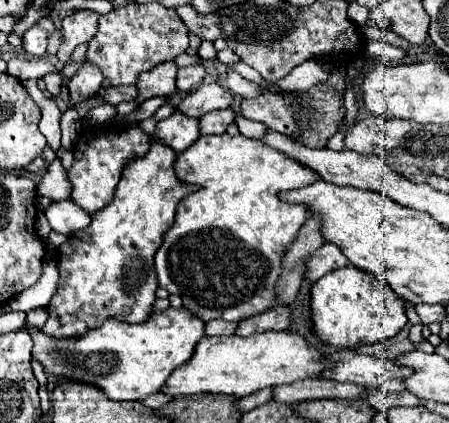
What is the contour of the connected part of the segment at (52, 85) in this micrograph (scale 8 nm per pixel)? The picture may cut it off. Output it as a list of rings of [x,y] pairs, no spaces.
[[[58,71],[46,73],[42,79],[44,79],[44,83],[46,83],[46,91],[50,91],[52,95],[58,95],[58,93],[60,93],[60,87],[62,87],[62,75],[60,75]]]

